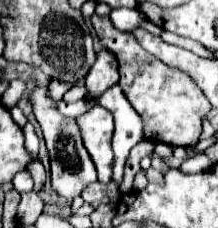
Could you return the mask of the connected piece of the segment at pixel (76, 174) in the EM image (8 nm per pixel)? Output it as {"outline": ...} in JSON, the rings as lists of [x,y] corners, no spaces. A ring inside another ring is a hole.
{"outline":[[[37,88],[31,94],[31,102],[33,102],[35,118],[41,124],[41,130],[43,130],[43,136],[45,136],[45,144],[47,144],[47,150],[49,150],[49,158],[51,158],[51,188],[59,196],[65,196],[65,198],[73,200],[73,198],[81,196],[81,192],[89,184],[97,182],[95,164],[89,158],[89,154],[87,154],[87,150],[85,150],[83,142],[81,142],[79,128],[77,128],[75,120],[73,118],[65,118],[65,116],[61,116],[57,112],[55,100],[51,100],[47,96],[47,90],[45,88]]]}

